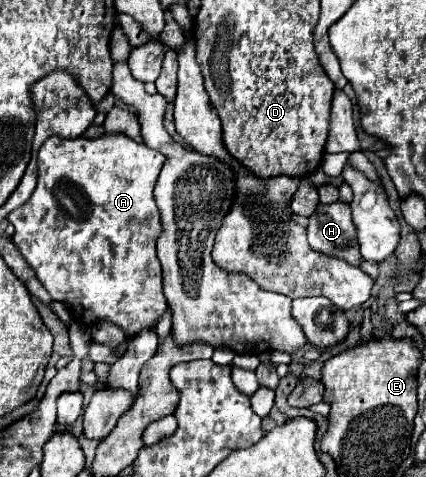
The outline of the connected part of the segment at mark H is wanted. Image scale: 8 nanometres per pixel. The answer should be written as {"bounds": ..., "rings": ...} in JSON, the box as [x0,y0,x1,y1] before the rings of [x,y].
{"bounds":[307,202,361,266],"rings":[[[343,202],[319,204],[309,216],[307,240],[315,252],[341,258],[353,266],[361,266],[359,244],[355,240],[355,224],[351,210]]]}

